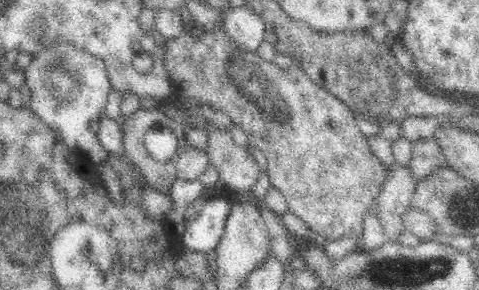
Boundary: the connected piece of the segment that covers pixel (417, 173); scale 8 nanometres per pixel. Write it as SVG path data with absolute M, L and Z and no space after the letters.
M431 138L411 143L409 164L405 168L411 173L413 181L419 183L441 167L445 167L445 162L436 140Z

